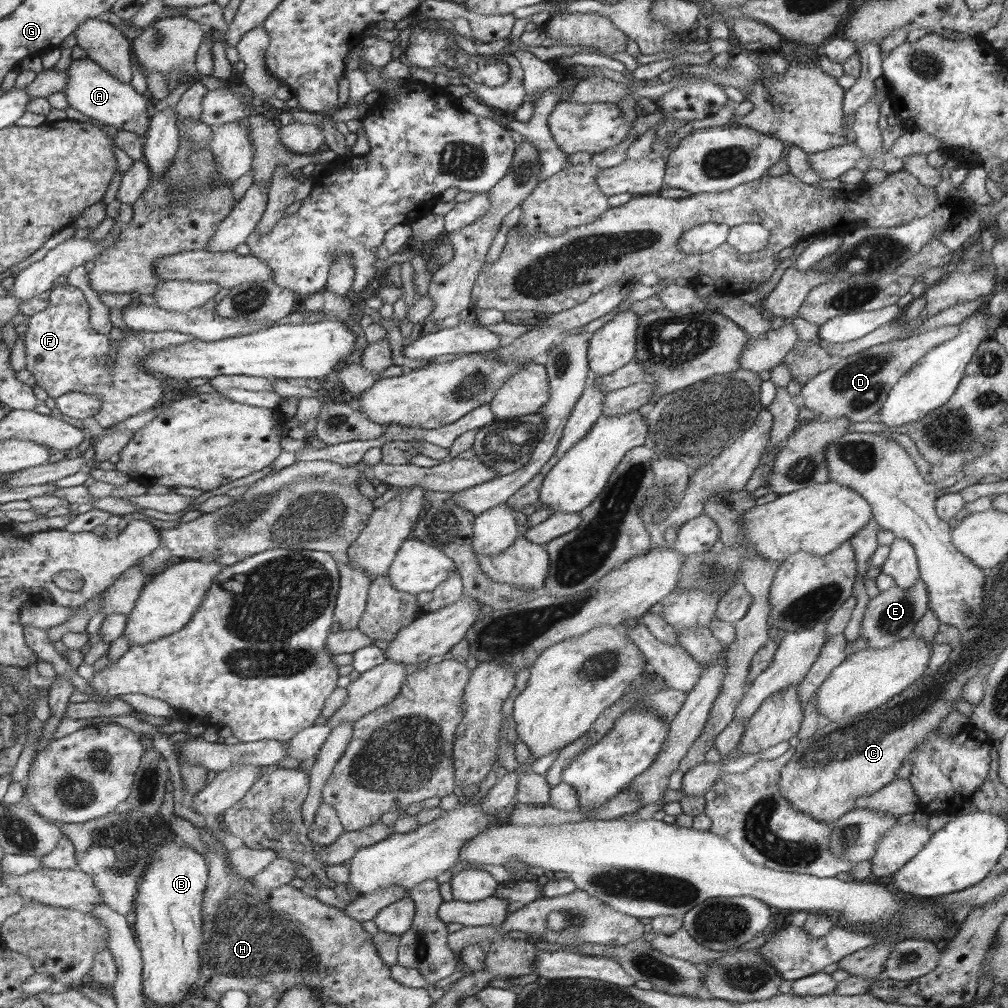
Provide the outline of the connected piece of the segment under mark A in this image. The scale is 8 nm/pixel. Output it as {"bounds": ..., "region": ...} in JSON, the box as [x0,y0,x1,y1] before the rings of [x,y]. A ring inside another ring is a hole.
{"bounds":[62,60,152,140],"region":[[[74,60],[70,68],[65,70],[70,82],[62,93],[66,96],[69,106],[94,118],[103,125],[114,126],[119,130],[136,133],[142,140],[150,128],[152,100],[147,95],[140,95],[131,85],[116,81],[113,74],[106,72],[94,60]]]}

